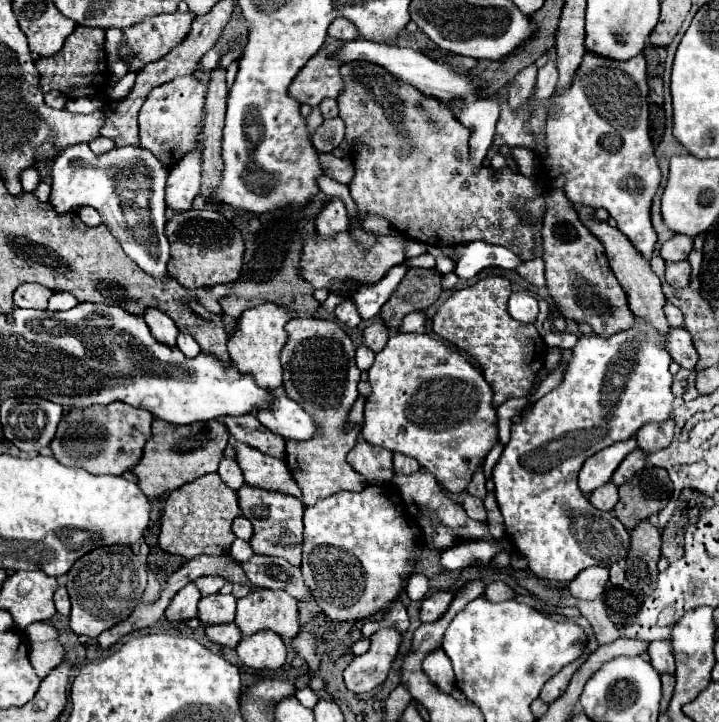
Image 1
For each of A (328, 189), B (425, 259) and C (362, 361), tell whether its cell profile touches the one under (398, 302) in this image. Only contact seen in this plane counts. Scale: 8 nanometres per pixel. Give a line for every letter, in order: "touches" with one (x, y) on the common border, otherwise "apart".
A: apart
B: touches (421, 267)
C: apart

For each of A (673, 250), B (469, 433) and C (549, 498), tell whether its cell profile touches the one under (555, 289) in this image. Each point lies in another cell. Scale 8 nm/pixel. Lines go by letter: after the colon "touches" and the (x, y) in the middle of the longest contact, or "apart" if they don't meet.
A: apart
B: apart
C: touches (617, 332)

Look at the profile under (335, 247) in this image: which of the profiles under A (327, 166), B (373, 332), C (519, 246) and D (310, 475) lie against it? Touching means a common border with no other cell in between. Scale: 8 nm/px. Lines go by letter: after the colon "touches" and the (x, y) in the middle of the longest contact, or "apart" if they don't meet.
A: apart
B: apart
C: touches (362, 246)
D: apart

